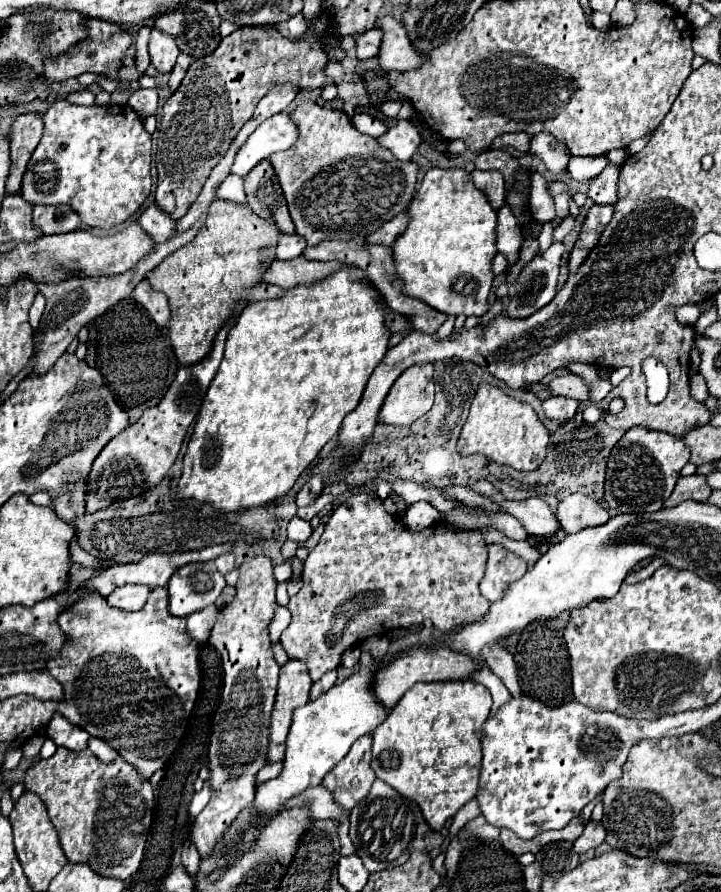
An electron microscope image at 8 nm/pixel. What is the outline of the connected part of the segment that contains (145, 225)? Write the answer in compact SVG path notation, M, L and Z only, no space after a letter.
M157 205L147 207L137 221L141 229L153 239L153 243L163 243L175 235L175 221L167 217Z

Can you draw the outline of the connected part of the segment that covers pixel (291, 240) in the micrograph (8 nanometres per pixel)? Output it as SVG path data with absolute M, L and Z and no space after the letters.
M283 233L279 237L279 245L277 245L277 259L281 259L281 261L295 259L295 257L299 257L303 253L305 247L307 247L307 243L297 233L295 235L285 235Z

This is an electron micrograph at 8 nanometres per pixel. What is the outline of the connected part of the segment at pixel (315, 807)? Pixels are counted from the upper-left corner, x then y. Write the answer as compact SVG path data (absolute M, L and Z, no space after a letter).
M317 785L315 789L307 789L307 793L303 793L305 797L299 799L299 797L293 797L289 801L289 805L303 805L303 801L311 801L311 811L317 819L333 819L337 821L339 825L339 843L341 843L341 855L353 855L355 853L355 847L353 843L349 841L349 811L343 809L333 793L329 789L325 789L323 785Z

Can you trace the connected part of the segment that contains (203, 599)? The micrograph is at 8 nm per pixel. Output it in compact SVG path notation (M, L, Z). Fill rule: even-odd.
M213 561L189 563L185 567L179 567L167 583L169 613L173 617L187 617L215 603L223 587L225 579L215 569Z

